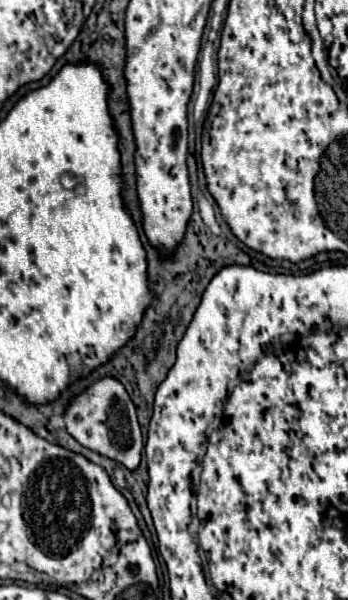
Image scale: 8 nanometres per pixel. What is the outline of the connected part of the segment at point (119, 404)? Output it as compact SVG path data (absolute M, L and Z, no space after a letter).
M101 378L89 386L81 396L77 396L65 412L65 422L69 434L85 448L99 452L101 456L125 466L129 472L135 472L141 462L141 430L135 416L135 406L125 392L123 384L115 378Z

